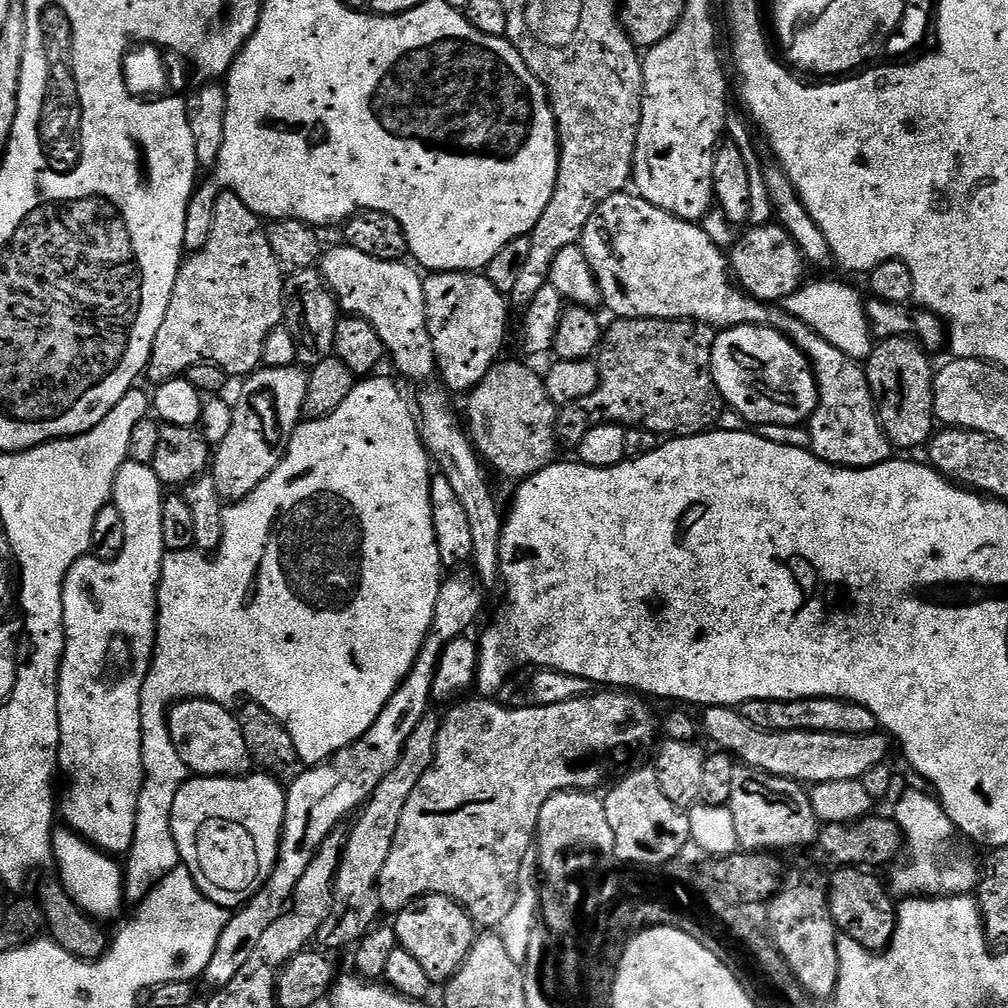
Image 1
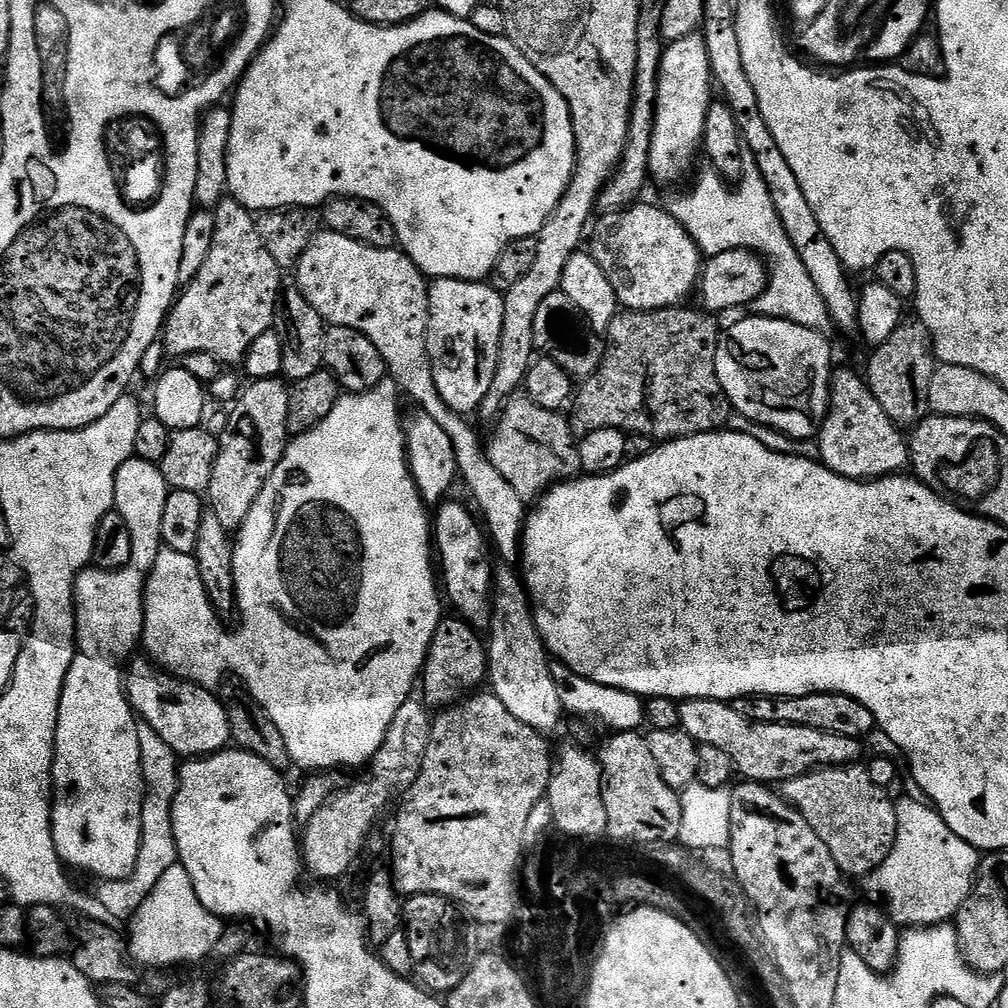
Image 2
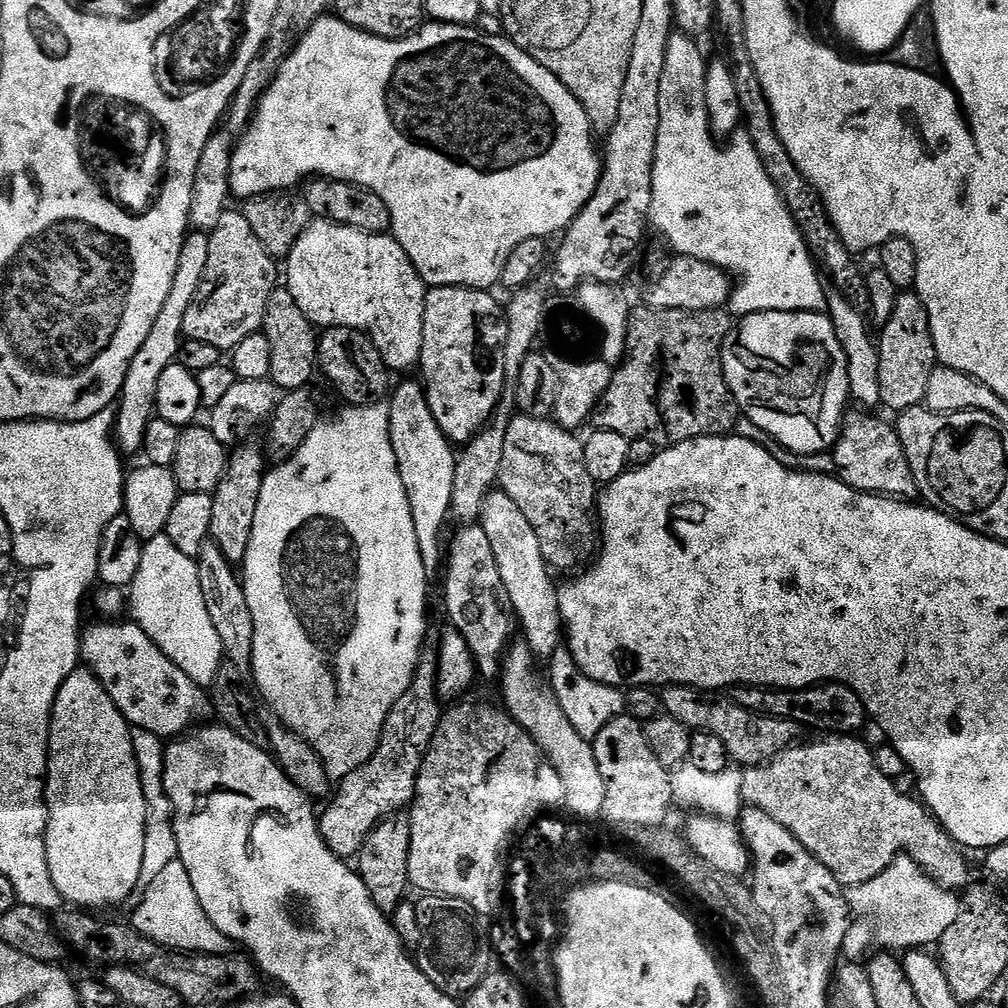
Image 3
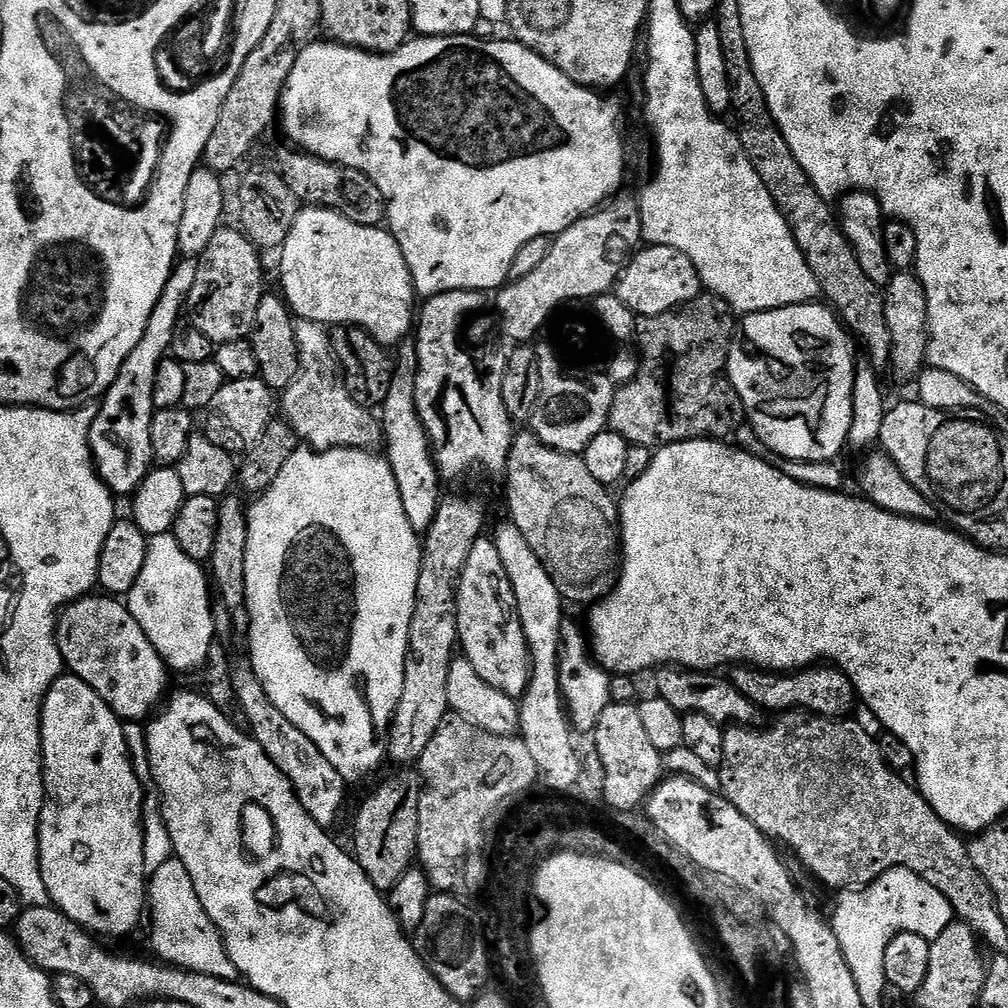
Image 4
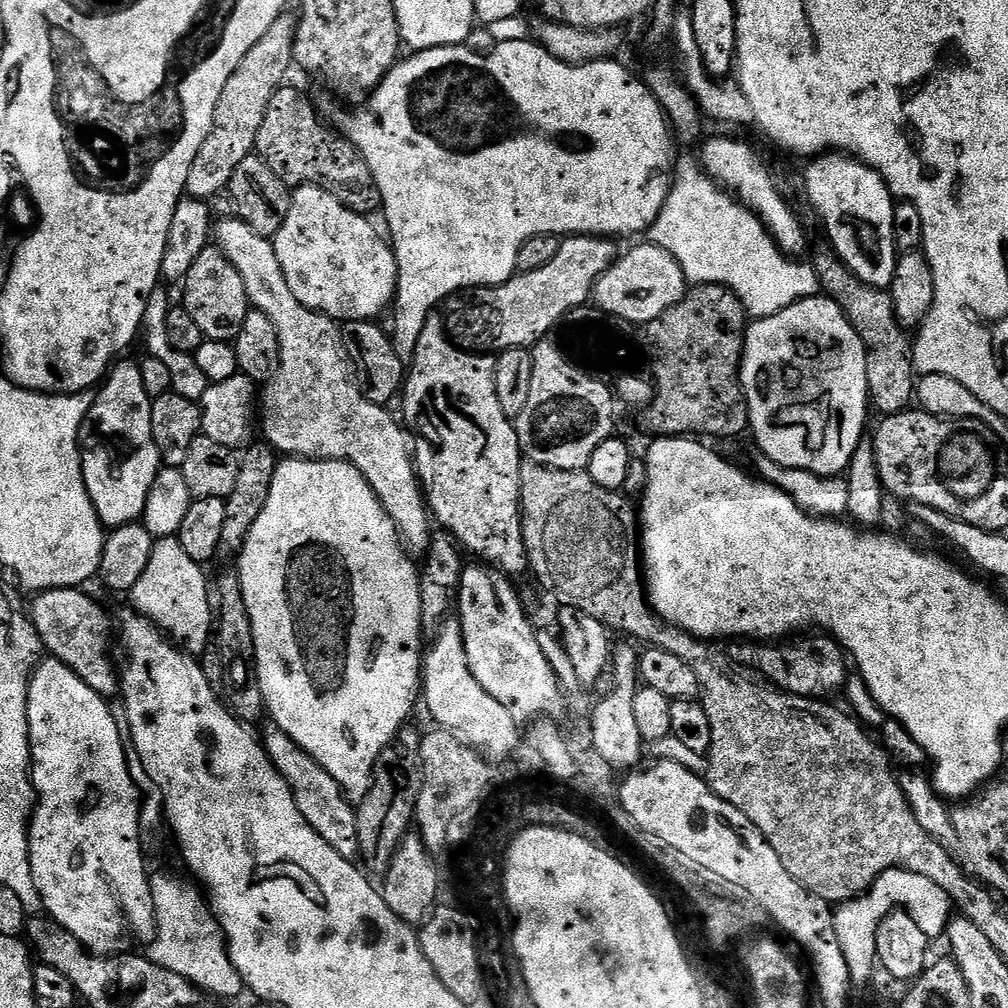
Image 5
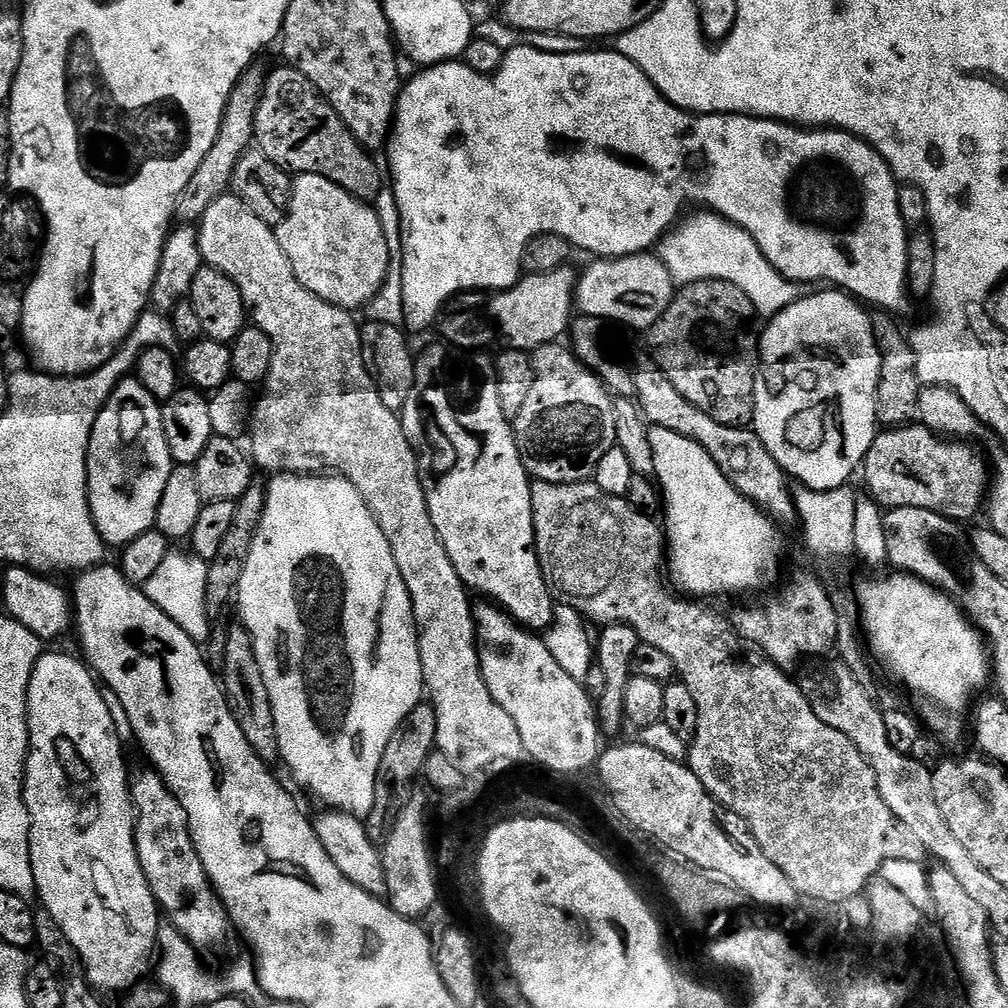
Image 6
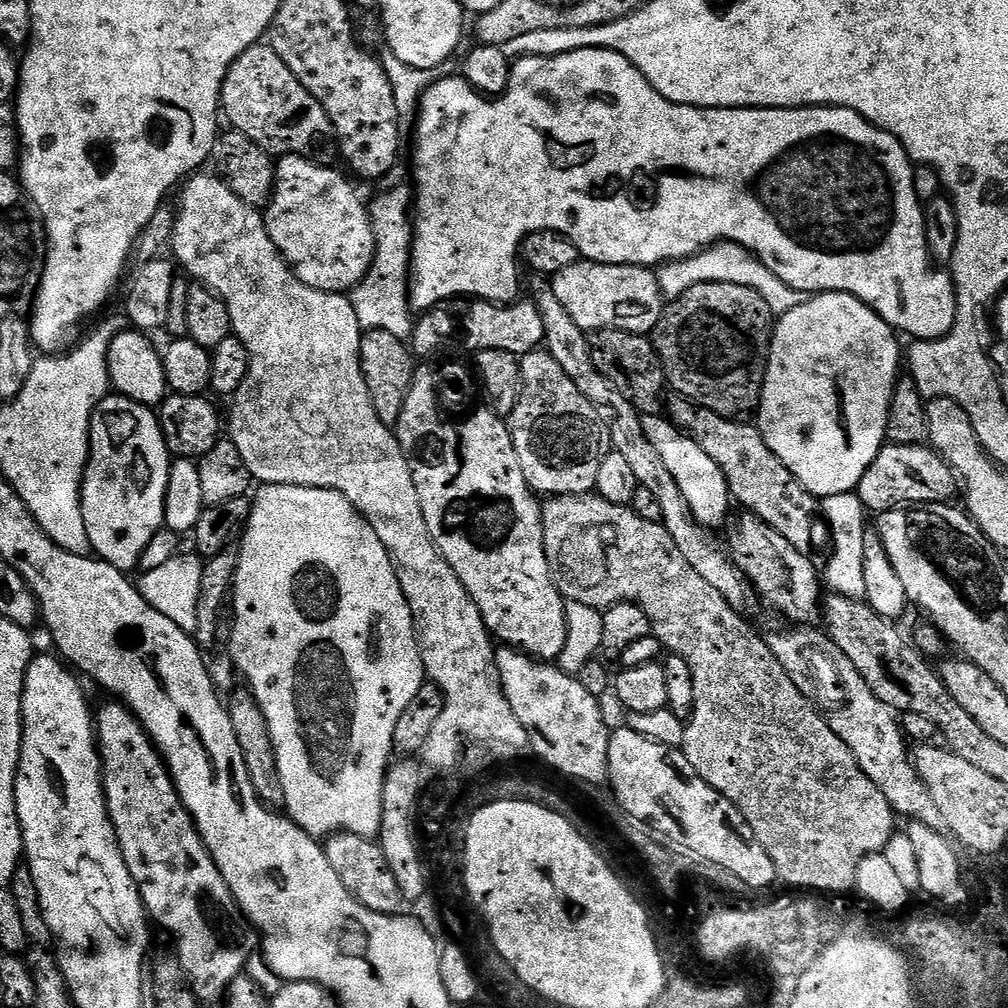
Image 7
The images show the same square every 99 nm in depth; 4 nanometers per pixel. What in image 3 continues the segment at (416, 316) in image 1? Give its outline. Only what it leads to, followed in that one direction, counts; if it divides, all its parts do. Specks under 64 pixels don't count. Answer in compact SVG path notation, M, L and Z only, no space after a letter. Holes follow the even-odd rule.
M313 219L298 242L294 242L286 264L286 286L290 294L294 294L294 302L298 302L298 310L302 310L317 329L353 328L366 334L370 342L374 342L378 354L382 354L382 362L386 362L393 373L408 372L411 368L413 371L419 365L426 285L395 236L370 234L329 220ZM499 488L493 489L483 500L482 514L478 521L493 547L494 560L498 563L498 572L505 583L506 592L510 597L512 611L522 626L522 638L531 648L539 661L549 661L553 652L562 642L562 621L560 619L559 587L552 582L541 550L541 540L533 526L527 521L510 496Z

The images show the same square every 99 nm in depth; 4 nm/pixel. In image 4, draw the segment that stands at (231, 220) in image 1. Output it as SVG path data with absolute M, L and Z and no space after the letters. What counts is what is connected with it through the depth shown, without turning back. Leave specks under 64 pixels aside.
M222 226L214 234L210 246L206 246L204 253L198 257L198 278L194 278L194 290L190 290L188 295L186 316L217 346L251 337L258 302L262 302L266 294L264 264L260 256L261 249L239 227Z

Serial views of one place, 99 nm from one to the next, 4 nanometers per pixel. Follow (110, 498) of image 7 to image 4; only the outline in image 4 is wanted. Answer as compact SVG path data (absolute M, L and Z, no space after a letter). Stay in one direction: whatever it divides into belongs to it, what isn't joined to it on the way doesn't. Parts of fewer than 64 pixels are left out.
M184 258L173 268L166 282L166 290L162 290L162 298L158 298L158 306L150 314L150 322L146 322L146 334L130 350L130 358L122 362L122 370L118 370L118 378L108 387L99 401L100 409L90 426L88 444L92 448L92 459L100 479L117 497L131 497L147 478L154 461L150 450L150 422L152 421L152 399L154 398L154 374L158 374L158 366L170 353L170 338L174 338L174 330L182 323L182 313L185 311L190 290L194 290L194 278L198 278L198 263L195 259Z

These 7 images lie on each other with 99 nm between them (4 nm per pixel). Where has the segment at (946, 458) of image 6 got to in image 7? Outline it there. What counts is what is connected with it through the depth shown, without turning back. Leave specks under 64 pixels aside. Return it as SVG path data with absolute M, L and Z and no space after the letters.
M885 443L880 453L870 462L866 474L862 474L856 495L860 497L869 513L889 512L897 506L919 506L922 504L943 504L951 501L958 492L958 482L948 464L935 450L923 443Z

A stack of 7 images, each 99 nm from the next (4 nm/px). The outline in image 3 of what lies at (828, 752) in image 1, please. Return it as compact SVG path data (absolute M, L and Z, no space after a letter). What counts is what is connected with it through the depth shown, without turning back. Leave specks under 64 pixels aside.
M674 684L663 689L662 708L667 716L678 718L678 722L692 732L716 735L726 745L729 757L740 766L763 766L797 743L798 725L794 721L782 720L779 716L760 716L738 706L731 698L723 700L720 696L723 695L712 690Z

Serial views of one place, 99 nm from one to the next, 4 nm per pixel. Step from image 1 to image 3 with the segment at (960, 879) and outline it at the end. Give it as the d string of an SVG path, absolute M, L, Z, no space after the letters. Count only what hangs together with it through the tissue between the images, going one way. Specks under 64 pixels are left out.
M905 855L897 856L890 867L878 874L878 878L855 885L853 892L856 893L851 893L850 904L854 909L854 919L848 925L843 951L852 962L863 961L875 948L924 950L939 945L942 934L946 934L954 918L958 918L961 902L955 891L940 887Z

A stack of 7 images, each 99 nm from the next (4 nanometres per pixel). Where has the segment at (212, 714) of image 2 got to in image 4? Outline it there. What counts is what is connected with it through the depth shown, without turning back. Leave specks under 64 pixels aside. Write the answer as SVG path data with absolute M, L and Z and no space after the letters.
M107 594L96 595L82 596L60 613L56 621L60 653L67 671L97 692L121 721L143 721L165 703L170 669L154 650L154 642L146 638L146 630L138 626L138 618L130 614L127 603Z

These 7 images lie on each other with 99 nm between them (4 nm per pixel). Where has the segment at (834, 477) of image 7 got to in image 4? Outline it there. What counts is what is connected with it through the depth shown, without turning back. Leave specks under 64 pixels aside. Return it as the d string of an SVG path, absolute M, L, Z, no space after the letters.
M824 302L753 312L739 321L738 331L728 351L726 374L738 398L742 398L747 423L751 424L769 452L777 452L787 460L822 463L835 461L836 455L845 451L852 421L854 370L858 363L858 352L856 356L855 351L857 349L848 329Z

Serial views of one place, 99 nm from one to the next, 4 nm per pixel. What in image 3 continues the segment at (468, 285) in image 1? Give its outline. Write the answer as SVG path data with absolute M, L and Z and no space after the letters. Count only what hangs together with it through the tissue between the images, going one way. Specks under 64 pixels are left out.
M458 286L429 287L424 293L422 354L418 372L421 372L419 375L434 419L456 446L473 440L488 423L504 389L503 367L484 369L480 361L480 320L490 319L502 308L492 294L483 288Z

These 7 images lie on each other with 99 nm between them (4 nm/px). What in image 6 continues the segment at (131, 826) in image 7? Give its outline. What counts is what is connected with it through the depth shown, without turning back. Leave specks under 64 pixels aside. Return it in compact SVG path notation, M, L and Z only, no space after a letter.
M154 770L140 772L131 777L130 793L135 817L136 850L138 862L142 866L142 874L146 874L146 882L154 894L160 911L166 917L171 927L177 928L198 950L204 948L220 948L228 940L228 931L233 931L234 925L228 918L220 895L212 889L210 878L198 858L198 850L190 838L188 816L182 810L178 798L164 785L164 779Z

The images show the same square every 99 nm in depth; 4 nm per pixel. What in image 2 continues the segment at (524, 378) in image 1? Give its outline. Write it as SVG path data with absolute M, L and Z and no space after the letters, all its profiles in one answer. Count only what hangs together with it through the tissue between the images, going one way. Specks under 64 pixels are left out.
M520 394L504 405L504 413L494 425L496 433L492 441L487 441L488 457L494 469L514 486L515 493L521 496L525 502L535 501L544 495L553 484L571 480L581 471L580 445L577 437L572 434L572 425L567 415L551 412L542 406L538 406L527 395Z

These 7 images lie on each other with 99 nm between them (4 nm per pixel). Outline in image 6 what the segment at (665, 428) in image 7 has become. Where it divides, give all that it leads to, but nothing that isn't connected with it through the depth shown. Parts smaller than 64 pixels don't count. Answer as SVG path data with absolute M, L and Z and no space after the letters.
M655 426L649 427L648 437L650 450L654 450L654 480L662 497L662 513L668 519L666 572L671 583L689 597L708 598L704 596L736 596L739 592L756 592L767 580L774 579L780 568L780 555L784 552L781 525L754 501L744 497L724 477L722 470L718 470L714 458L710 458L698 442L682 438L682 434L674 434L674 430Z

